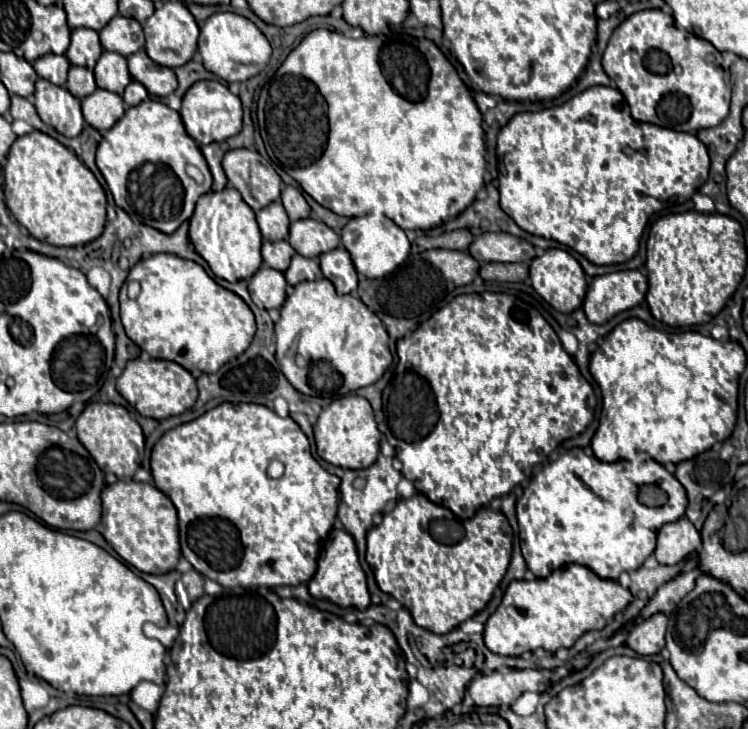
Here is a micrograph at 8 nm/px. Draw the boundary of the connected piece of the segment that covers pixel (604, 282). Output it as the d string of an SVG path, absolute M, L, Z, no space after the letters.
M616 271L594 277L586 299L584 313L592 323L606 323L616 313L640 305L646 297L648 281L640 271Z

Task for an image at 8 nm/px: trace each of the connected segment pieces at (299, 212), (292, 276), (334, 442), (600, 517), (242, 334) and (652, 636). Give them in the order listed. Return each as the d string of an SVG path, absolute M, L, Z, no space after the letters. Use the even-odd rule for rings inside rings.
M284 187L282 189L282 203L284 203L286 211L288 211L290 221L306 219L310 215L310 205L306 203L304 195L296 187Z
M294 255L290 267L284 271L284 277L290 285L298 285L302 281L314 281L314 279L322 277L322 271L320 271L320 265L316 259Z
M355 393L334 399L326 409L322 409L320 421L314 425L314 441L318 455L336 467L366 469L372 465L380 453L380 431L370 403Z
M574 447L558 457L554 463L544 465L524 489L524 495L516 503L516 515L520 525L520 547L528 569L534 577L544 579L564 563L578 563L588 567L600 579L618 579L622 571L638 569L648 555L654 553L656 533L662 525L678 521L688 507L684 487L672 473L656 463L646 453L630 453L630 459L600 461ZM638 483L666 483L668 501L662 507L646 507L638 501Z
M156 253L138 261L130 269L120 289L120 317L126 335L150 357L174 361L188 371L198 369L202 373L216 373L216 369L220 369L224 363L244 353L256 333L254 313L236 293L218 285L198 263L170 253ZM131 281L140 283L140 295L135 299L128 296L128 282Z
M656 613L646 621L638 621L636 627L630 631L626 645L634 649L638 655L656 655L664 647L666 625L668 617L664 613Z

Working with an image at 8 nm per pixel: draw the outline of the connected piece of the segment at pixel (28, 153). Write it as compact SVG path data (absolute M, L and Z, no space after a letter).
M32 131L14 141L4 167L4 199L12 215L28 233L54 247L90 243L102 235L106 223L106 193L94 173L46 133Z

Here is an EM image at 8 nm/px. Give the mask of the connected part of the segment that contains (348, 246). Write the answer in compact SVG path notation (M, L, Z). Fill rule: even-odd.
M368 213L362 217L352 217L346 223L346 227L342 229L340 237L342 237L344 249L352 257L356 271L370 277L370 279L378 279L378 277L392 273L410 253L410 241L408 241L406 233L394 221L390 221L384 215Z

